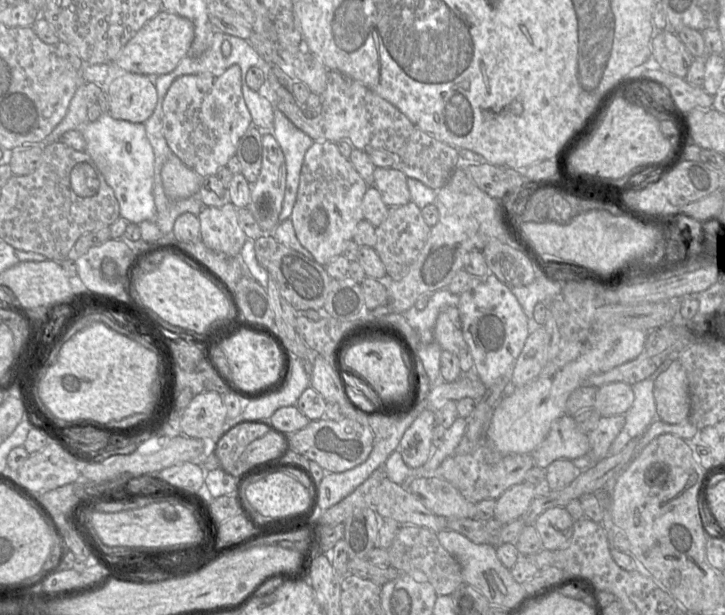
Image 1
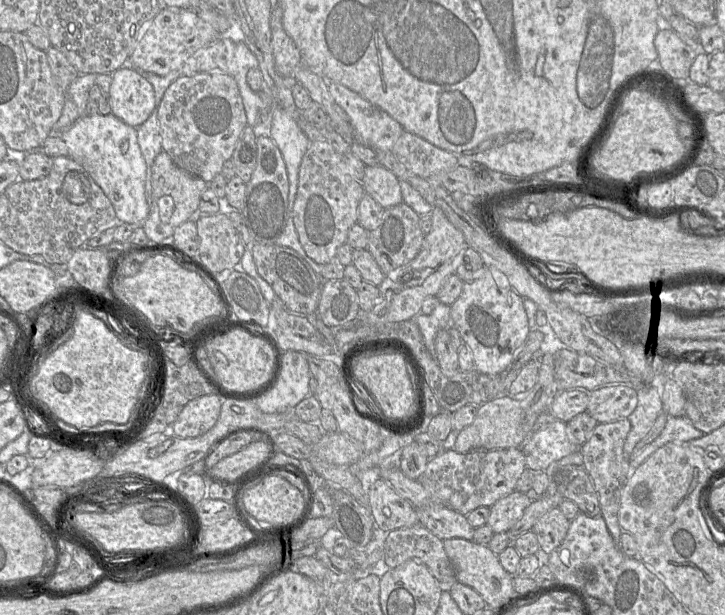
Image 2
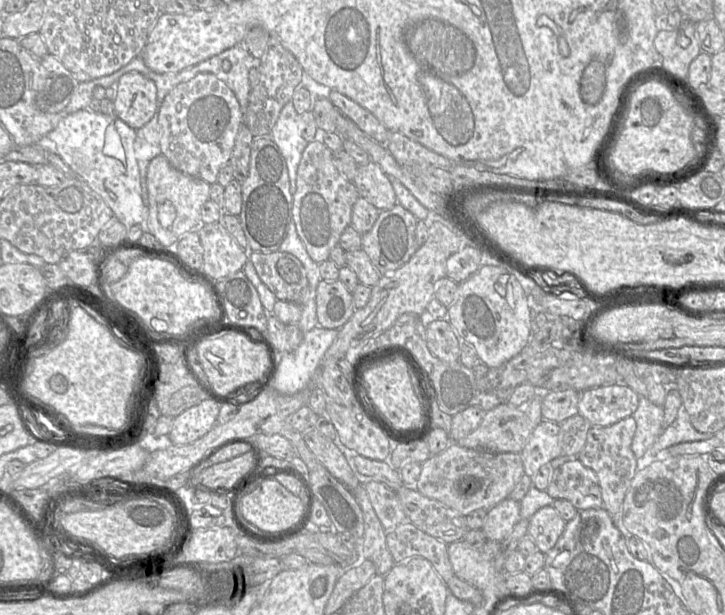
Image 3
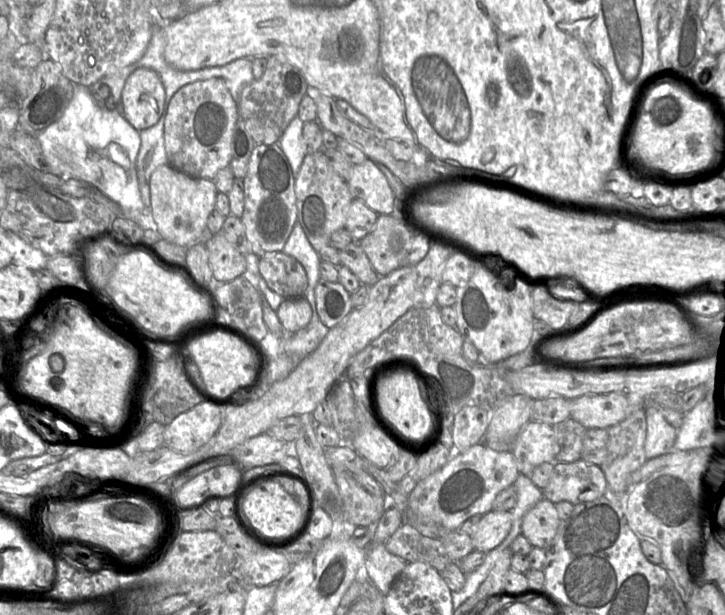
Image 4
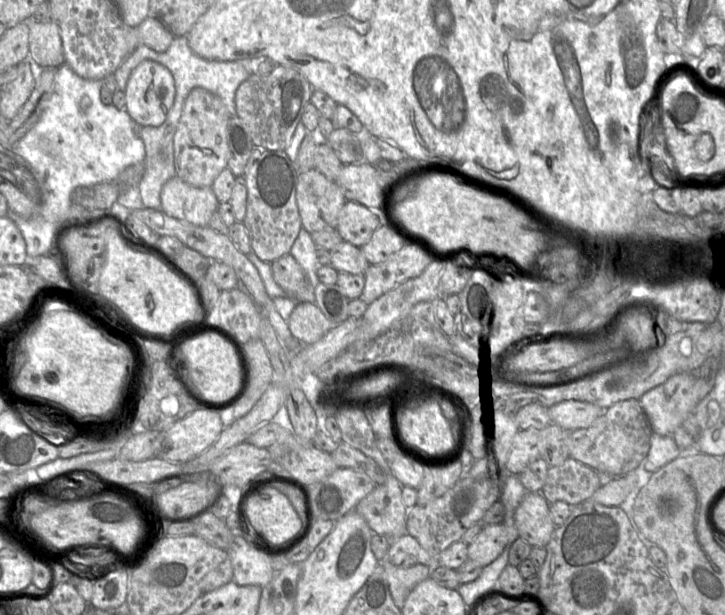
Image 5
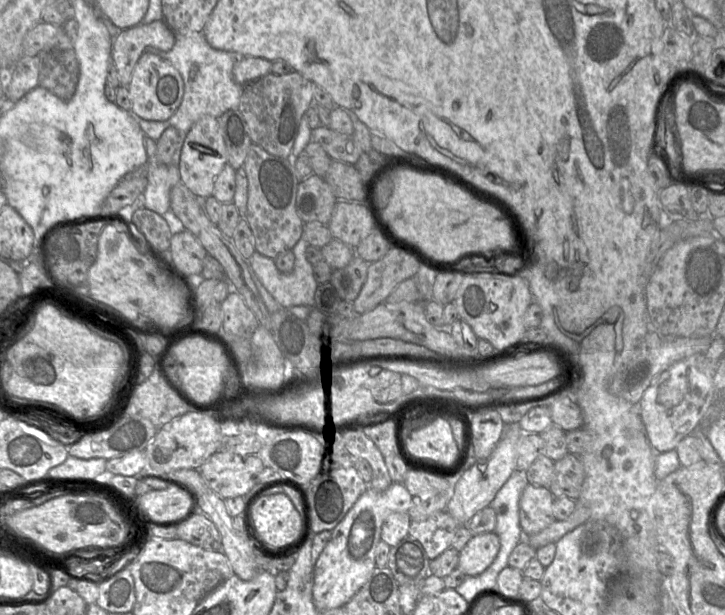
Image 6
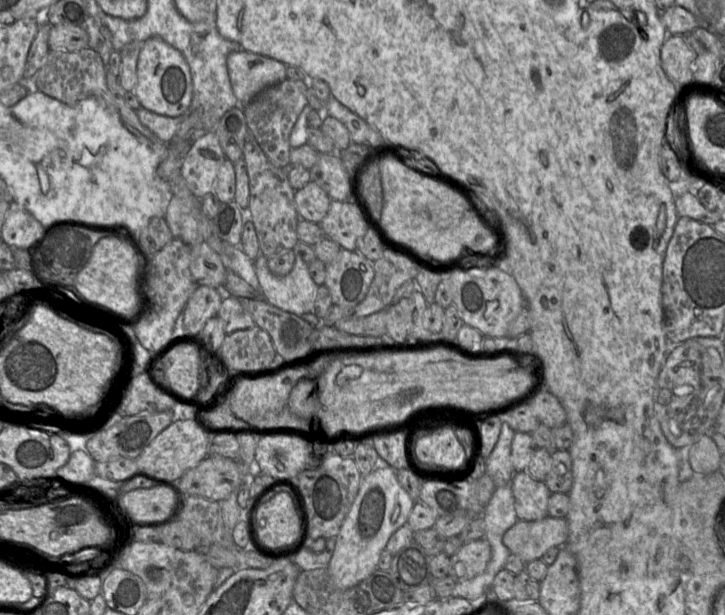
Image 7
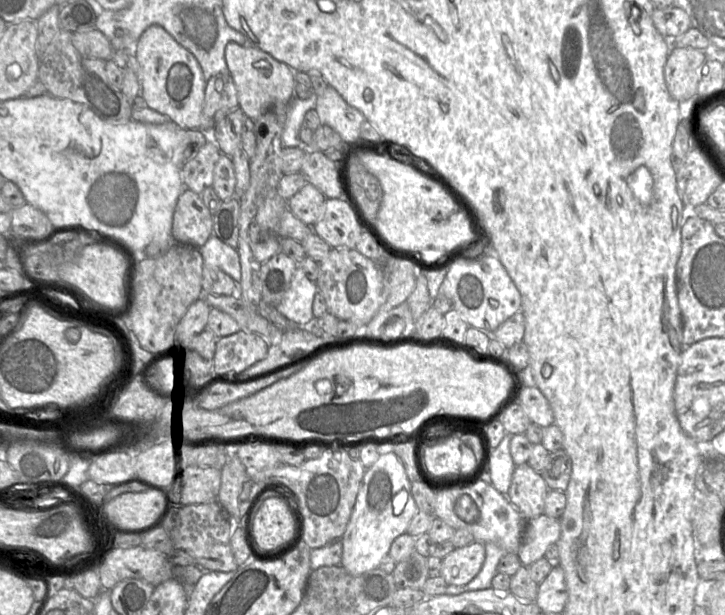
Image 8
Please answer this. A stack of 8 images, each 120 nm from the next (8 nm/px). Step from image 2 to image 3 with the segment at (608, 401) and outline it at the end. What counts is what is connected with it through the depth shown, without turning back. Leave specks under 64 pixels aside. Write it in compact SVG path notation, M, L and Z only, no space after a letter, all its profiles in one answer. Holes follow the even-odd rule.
M625 384L600 386L580 394L578 414L592 426L610 426L633 415L639 395Z

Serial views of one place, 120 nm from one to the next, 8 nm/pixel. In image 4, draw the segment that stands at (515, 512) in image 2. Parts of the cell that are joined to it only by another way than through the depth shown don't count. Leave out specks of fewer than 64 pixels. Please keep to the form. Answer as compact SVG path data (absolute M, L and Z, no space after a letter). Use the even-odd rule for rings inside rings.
M491 510L484 514L477 531L471 535L474 550L490 552L508 536L512 525L511 511Z

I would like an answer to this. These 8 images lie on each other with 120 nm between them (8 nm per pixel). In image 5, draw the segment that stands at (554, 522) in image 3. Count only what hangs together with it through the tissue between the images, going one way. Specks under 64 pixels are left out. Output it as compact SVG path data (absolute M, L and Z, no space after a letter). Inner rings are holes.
M542 492L526 494L516 510L515 524L520 537L533 547L545 547L557 528L551 504Z

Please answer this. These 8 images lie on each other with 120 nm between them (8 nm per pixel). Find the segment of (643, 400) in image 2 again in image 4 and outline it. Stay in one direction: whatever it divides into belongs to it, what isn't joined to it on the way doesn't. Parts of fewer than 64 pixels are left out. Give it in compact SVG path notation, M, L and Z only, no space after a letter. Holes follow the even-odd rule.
M645 407L646 439L644 444L647 459L668 453L673 449L677 431L654 407Z

